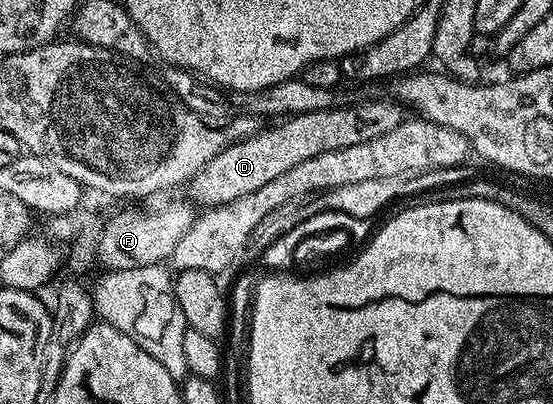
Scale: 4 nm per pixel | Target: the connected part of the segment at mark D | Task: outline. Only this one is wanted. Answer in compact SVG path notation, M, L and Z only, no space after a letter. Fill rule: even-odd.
M367 101L349 107L336 105L332 109L292 114L265 131L233 141L191 177L187 184L192 198L189 199L194 204L199 203L198 206L215 208L257 191L277 175L283 175L291 167L316 155L375 139L402 124L402 106L391 101Z

